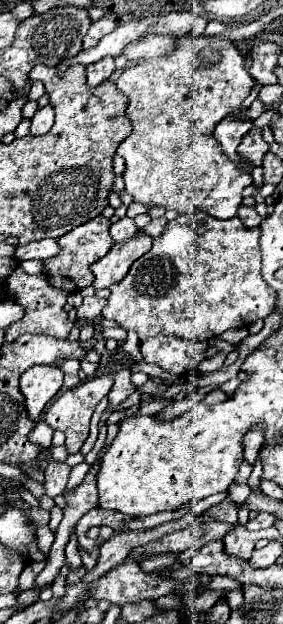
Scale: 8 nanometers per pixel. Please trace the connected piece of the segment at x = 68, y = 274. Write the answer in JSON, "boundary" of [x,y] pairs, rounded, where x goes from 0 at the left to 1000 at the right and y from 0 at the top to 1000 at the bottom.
{"boundary":[[[343,346],[336,353],[314,353],[307,359],[251,369],[237,378],[216,378],[201,385],[208,391],[208,407],[194,407],[187,413],[166,413],[152,420],[152,436],[166,442],[166,452],[187,458],[187,462],[208,462],[223,468],[265,468],[265,465],[286,465],[300,458],[322,458],[322,423],[336,417],[357,417],[399,394],[399,385],[385,378],[385,362],[392,356],[364,346]]]}

